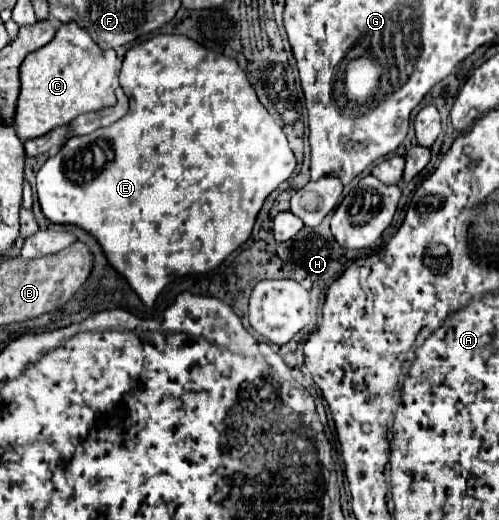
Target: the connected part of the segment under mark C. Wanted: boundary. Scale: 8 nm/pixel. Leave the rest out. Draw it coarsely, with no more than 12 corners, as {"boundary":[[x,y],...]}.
{"boundary":[[78,24],[20,66],[16,132],[114,106],[122,61]]}

